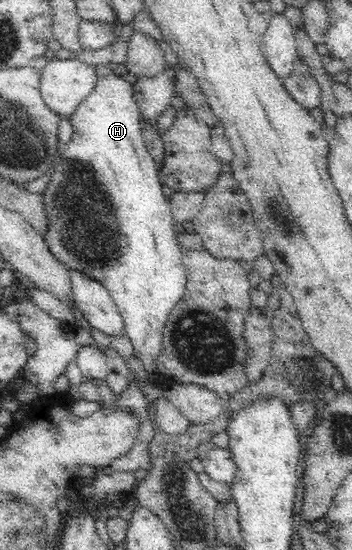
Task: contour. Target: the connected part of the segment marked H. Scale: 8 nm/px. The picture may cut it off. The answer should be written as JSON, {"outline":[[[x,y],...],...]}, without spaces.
{"outline":[[[115,73],[105,76],[97,76],[94,82],[92,91],[85,97],[80,105],[77,106],[75,112],[70,116],[70,123],[73,129],[73,134],[67,144],[67,148],[59,156],[57,166],[52,170],[49,186],[43,192],[43,207],[48,221],[48,228],[45,234],[41,234],[45,243],[48,245],[49,251],[64,265],[67,269],[79,270],[83,274],[101,282],[103,286],[109,291],[111,298],[119,307],[122,322],[127,336],[133,344],[134,354],[142,360],[145,370],[147,371],[147,379],[157,383],[154,375],[159,373],[157,371],[155,360],[160,353],[161,341],[163,335],[163,328],[167,324],[167,318],[172,311],[172,308],[177,304],[177,301],[182,297],[186,286],[186,268],[183,265],[182,253],[177,245],[177,233],[175,231],[174,219],[172,216],[172,209],[169,205],[168,198],[163,196],[163,184],[159,179],[159,171],[155,159],[147,151],[145,146],[145,139],[141,134],[141,120],[142,114],[140,106],[135,100],[133,94],[133,85],[122,76]]]}

